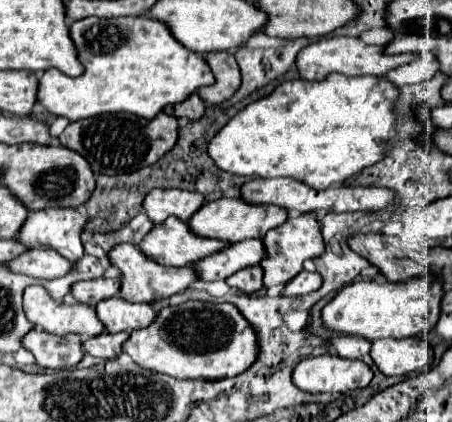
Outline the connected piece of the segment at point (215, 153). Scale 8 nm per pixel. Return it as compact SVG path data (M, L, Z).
M328 74L324 80L284 80L268 96L250 102L234 118L230 118L210 140L208 154L214 164L230 174L252 178L294 178L310 188L324 190L342 184L346 178L358 174L372 162L382 160L394 138L396 114L392 102L398 98L398 88L378 76L350 78L342 74Z

